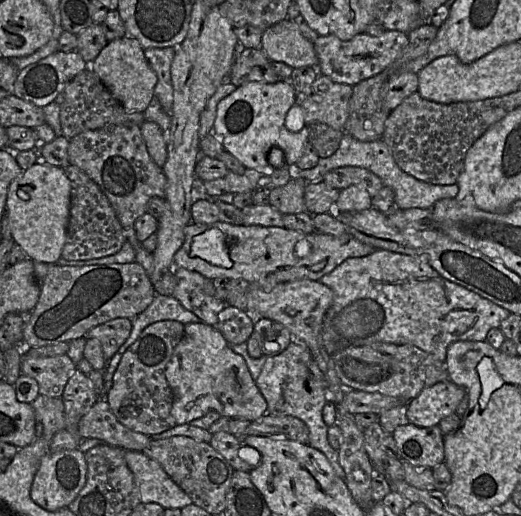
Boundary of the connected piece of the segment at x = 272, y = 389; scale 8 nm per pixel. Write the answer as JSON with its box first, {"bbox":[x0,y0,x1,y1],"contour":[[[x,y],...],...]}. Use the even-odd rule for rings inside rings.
{"bbox":[230,339,345,480],"contour":[[[293,339],[282,353],[272,357],[263,355],[257,359],[249,355],[247,342],[230,347],[244,358],[252,378],[267,402],[266,414],[277,417],[292,416],[303,421],[309,429],[308,444],[321,451],[336,475],[344,480],[345,473],[339,461],[339,454],[328,443],[328,426],[322,417],[323,408],[328,402],[328,393],[325,383],[316,381],[308,369],[307,365],[312,356],[307,346]]]}

